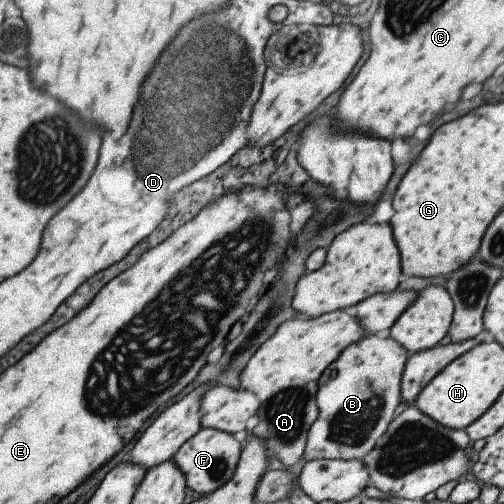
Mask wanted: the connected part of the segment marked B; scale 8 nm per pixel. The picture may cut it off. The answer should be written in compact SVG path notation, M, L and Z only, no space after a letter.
M364 335L357 342L347 345L339 356L321 373L315 393L318 417L309 427L304 453L306 461L313 459L362 459L373 448L389 422L400 400L400 378L407 360L407 351L391 337L380 340L373 335Z

